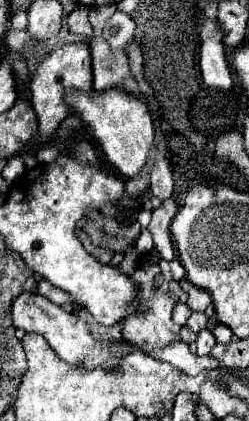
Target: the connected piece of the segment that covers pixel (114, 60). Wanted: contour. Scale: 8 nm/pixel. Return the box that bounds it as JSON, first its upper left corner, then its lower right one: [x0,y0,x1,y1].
[91,39,129,89]

